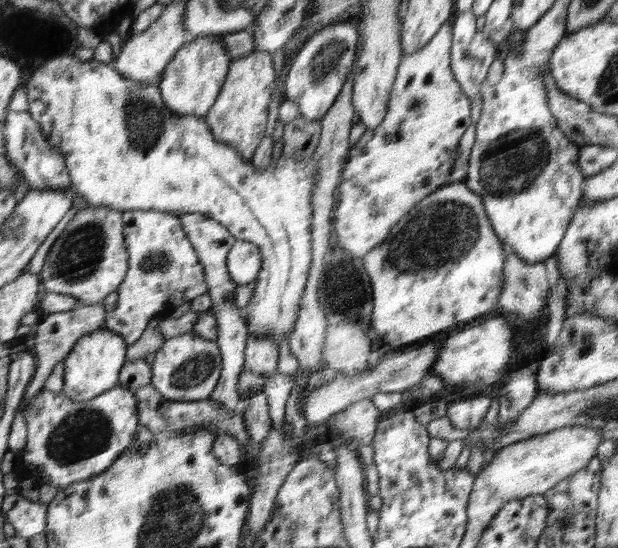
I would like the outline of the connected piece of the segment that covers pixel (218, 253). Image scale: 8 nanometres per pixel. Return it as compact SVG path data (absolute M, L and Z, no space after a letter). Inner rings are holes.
M203 213L176 214L182 218L183 229L187 232L197 256L202 259L203 269L206 271L208 295L212 299L212 314L216 318L218 327L219 334L216 343L219 345L219 350L223 351L223 375L220 377L214 393L207 399L211 399L222 408L234 412L238 404L239 377L243 374L243 368L246 364L246 348L249 339L247 323L242 319L244 311L240 311L239 305L235 305L239 283L233 282L227 267L228 252L234 247L237 238L230 235L227 226L206 217Z

